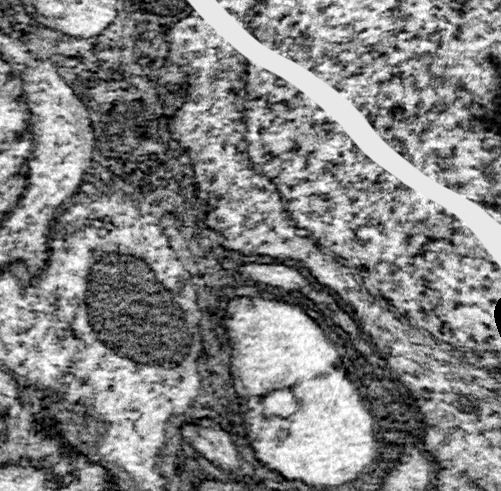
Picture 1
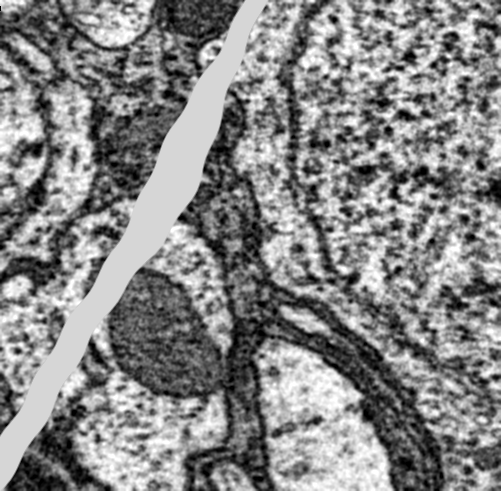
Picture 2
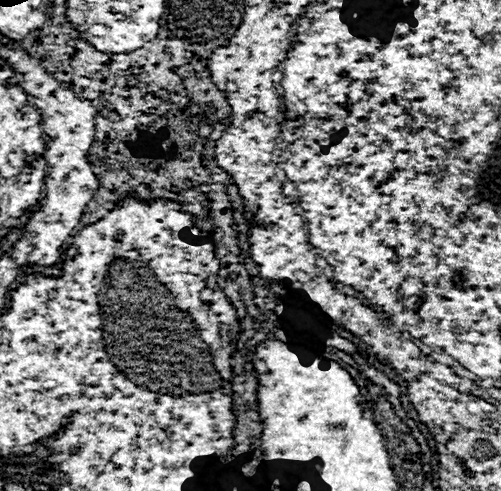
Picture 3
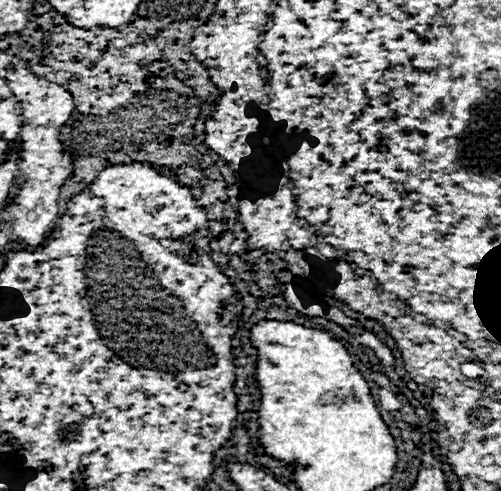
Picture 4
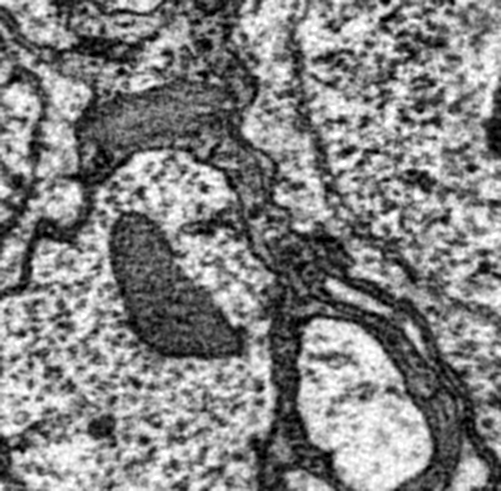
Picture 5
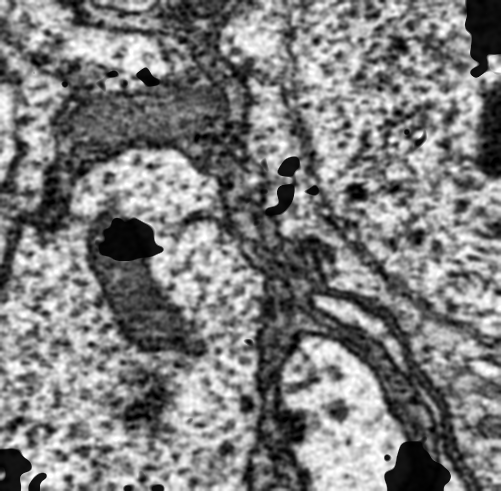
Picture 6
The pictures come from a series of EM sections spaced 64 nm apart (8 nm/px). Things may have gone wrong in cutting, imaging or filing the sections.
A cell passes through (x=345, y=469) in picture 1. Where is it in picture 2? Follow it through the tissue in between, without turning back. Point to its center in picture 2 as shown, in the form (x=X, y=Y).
(x=323, y=454)

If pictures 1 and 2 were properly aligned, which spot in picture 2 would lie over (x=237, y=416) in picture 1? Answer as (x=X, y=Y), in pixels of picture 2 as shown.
(x=252, y=449)

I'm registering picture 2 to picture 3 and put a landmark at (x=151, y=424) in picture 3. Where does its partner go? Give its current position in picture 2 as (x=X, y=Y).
(x=158, y=423)

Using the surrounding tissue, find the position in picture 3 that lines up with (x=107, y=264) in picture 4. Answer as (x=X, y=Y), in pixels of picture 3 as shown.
(x=121, y=282)

